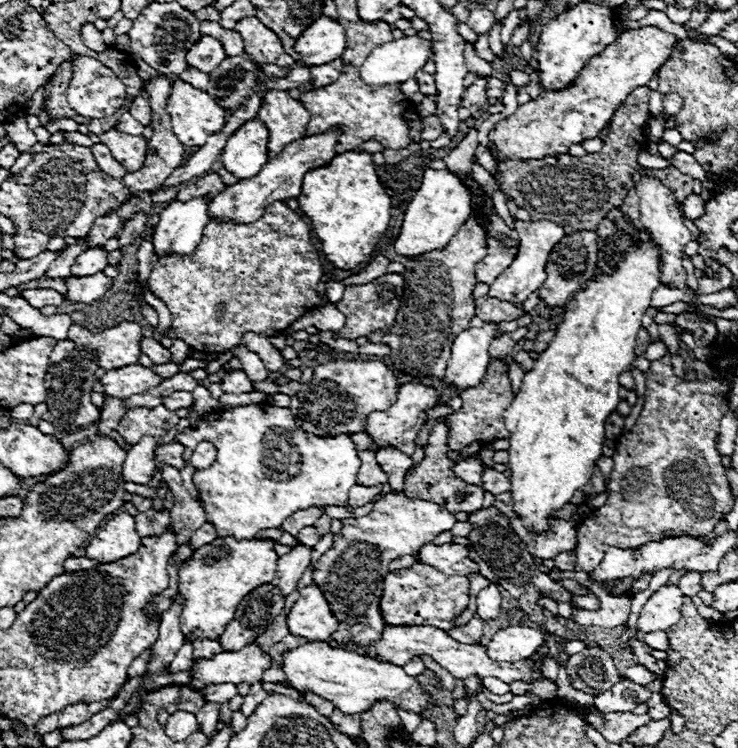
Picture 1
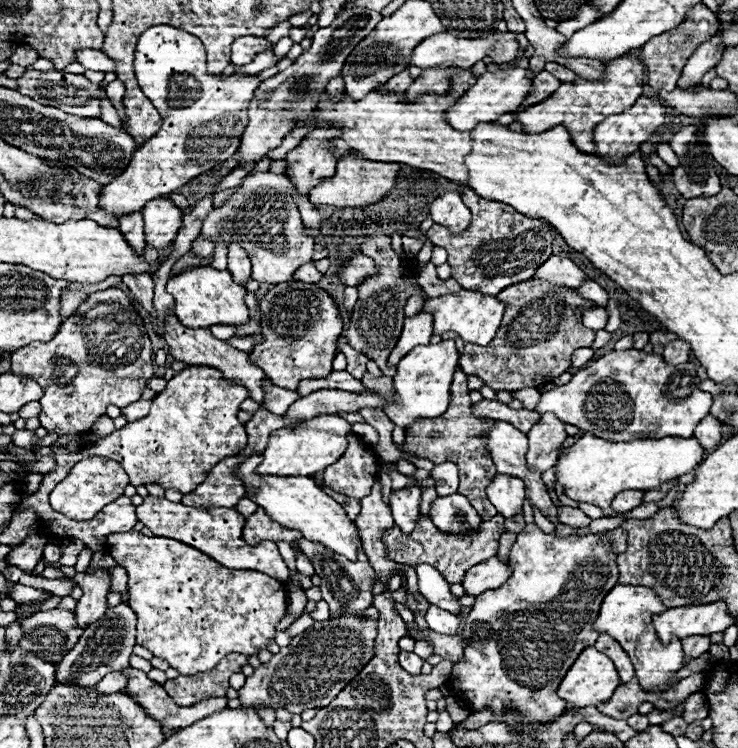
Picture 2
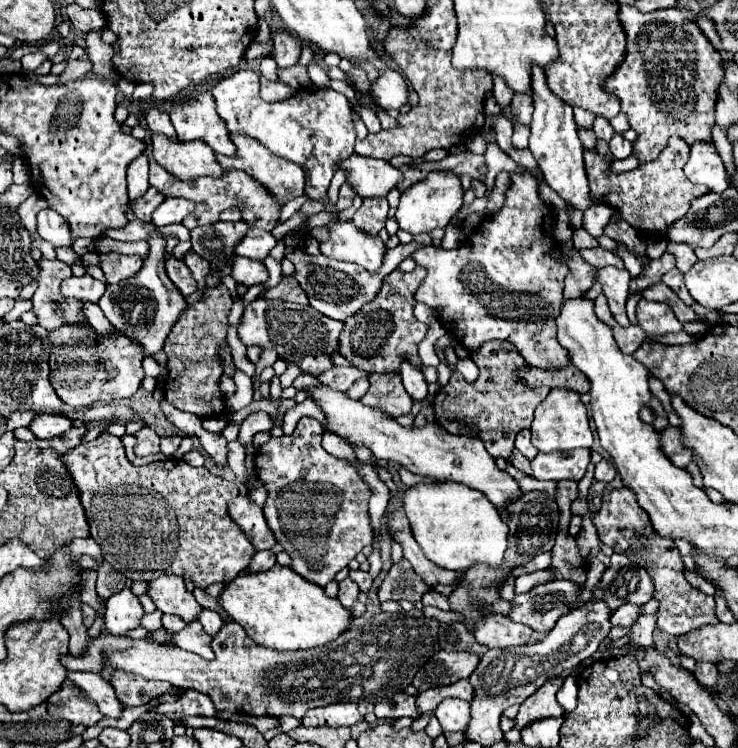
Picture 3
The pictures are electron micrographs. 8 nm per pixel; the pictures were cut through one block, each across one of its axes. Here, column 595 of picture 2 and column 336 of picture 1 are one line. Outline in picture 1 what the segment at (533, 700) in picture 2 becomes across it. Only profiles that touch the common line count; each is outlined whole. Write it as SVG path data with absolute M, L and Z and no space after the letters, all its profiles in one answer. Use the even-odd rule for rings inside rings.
M404 492L384 494L370 514L360 518L344 518L342 530L334 534L332 548L314 564L314 584L324 592L324 598L338 620L338 630L330 636L332 642L344 644L344 650L368 656L368 646L378 642L388 626L380 612L380 598L388 564L404 554L416 554L422 544L432 542L440 532L452 530L456 516L440 504L408 498Z

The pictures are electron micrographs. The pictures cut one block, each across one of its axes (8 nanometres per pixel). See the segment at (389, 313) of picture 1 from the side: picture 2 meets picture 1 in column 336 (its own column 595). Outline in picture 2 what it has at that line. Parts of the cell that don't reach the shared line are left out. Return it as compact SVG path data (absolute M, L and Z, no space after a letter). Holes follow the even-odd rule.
M524 280L520 284L504 288L504 292L498 294L498 300L504 300L508 304L500 328L526 328L526 330L498 330L496 338L488 346L466 346L460 356L460 370L464 370L468 376L482 378L484 384L494 390L514 392L520 388L538 388L540 384L544 386L554 378L558 378L560 374L568 372L570 356L574 350L590 348L594 342L596 330L590 330L582 324L582 314L588 308L598 308L598 304L578 296L574 288L548 284L546 280ZM576 308L580 308L582 314L576 314Z

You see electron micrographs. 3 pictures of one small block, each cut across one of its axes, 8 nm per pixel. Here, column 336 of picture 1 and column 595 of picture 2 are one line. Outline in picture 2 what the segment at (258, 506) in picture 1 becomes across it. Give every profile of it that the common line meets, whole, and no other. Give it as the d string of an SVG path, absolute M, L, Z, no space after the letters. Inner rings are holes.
M584 434L566 454L560 454L556 462L558 470L558 484L564 490L566 496L588 502L598 508L606 516L615 516L612 510L612 500L622 490L652 490L658 488L662 482L682 476L690 472L694 466L700 464L704 458L704 448L700 442L692 438L678 438L678 436L666 436L660 440L644 438L644 440L632 440L632 442L612 442L598 438L594 434Z

